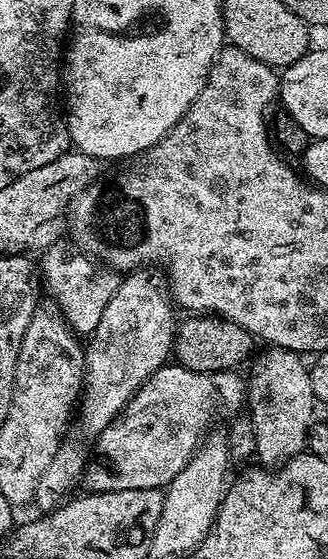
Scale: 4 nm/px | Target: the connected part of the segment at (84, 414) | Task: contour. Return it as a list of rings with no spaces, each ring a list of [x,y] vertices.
[[[133,270],[122,279],[119,290],[111,294],[111,302],[107,302],[107,310],[103,310],[103,318],[99,318],[99,326],[87,337],[84,345],[85,369],[83,395],[75,408],[75,426],[77,422],[77,436],[66,435],[58,446],[58,452],[51,461],[51,466],[39,479],[35,488],[33,501],[34,505],[41,507],[42,513],[48,514],[54,509],[61,507],[66,500],[74,495],[73,487],[82,481],[85,469],[90,463],[91,450],[85,446],[85,440],[96,441],[98,436],[111,426],[115,417],[124,410],[127,402],[139,391],[159,369],[170,363],[173,356],[173,339],[177,336],[178,317],[173,317],[175,304],[171,299],[171,293],[167,287],[167,280],[157,270]]]

